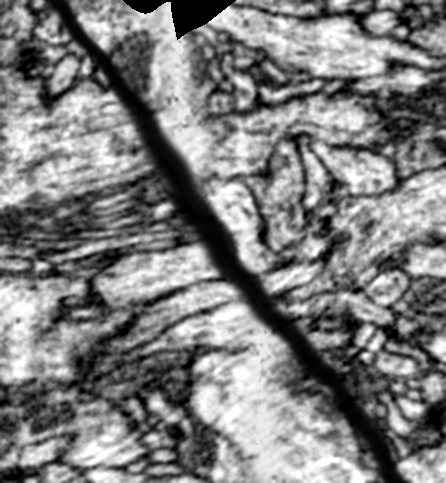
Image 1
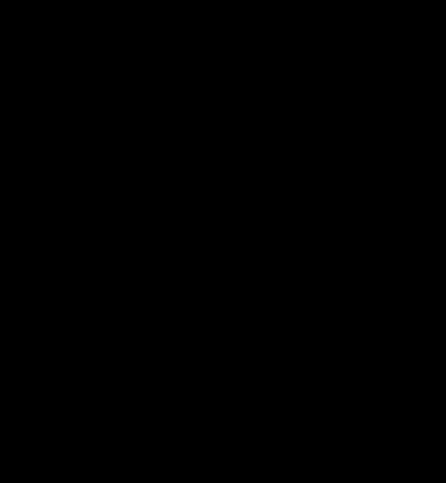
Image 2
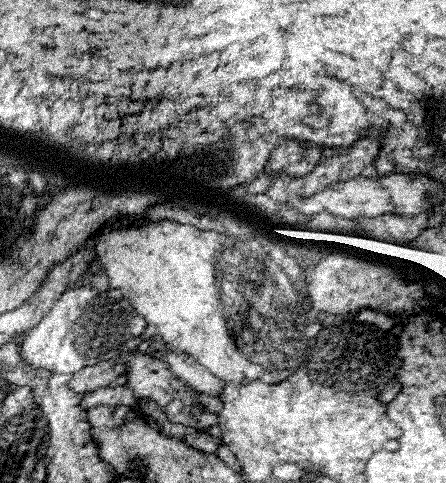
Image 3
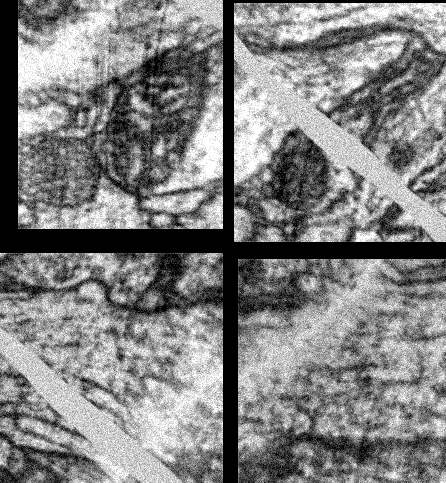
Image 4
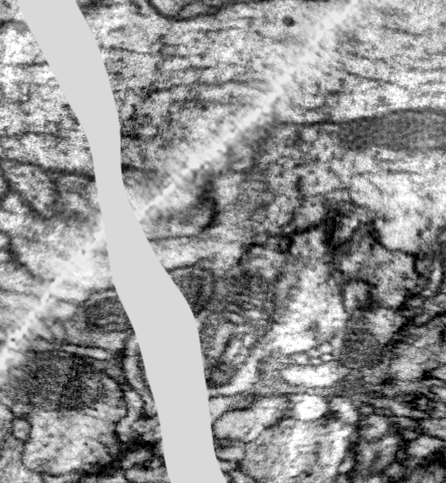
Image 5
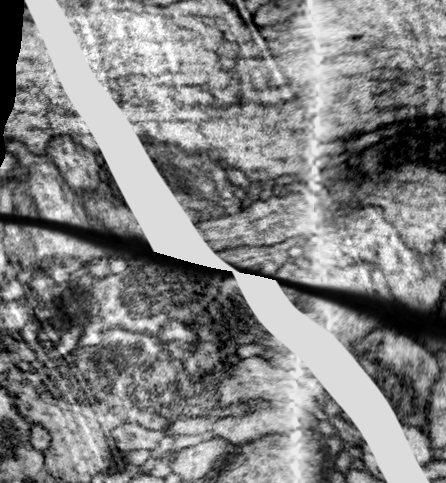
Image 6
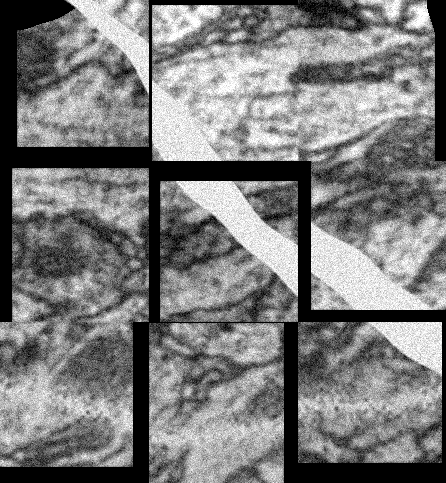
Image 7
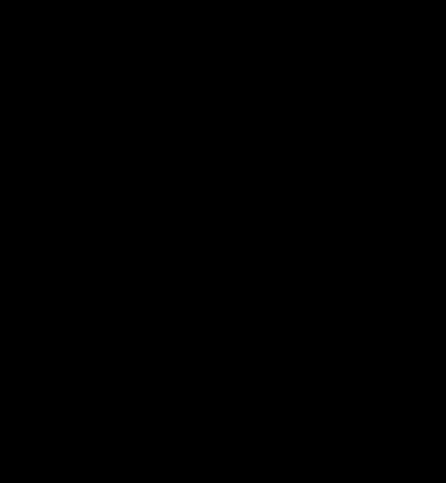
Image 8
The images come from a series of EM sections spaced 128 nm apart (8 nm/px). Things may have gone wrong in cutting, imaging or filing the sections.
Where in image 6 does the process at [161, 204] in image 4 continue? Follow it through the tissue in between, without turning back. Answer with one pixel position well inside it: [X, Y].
[130, 438]

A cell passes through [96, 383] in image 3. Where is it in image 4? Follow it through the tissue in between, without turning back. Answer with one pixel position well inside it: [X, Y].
[272, 211]

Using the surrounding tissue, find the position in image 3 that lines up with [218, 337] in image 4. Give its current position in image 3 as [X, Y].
[194, 16]

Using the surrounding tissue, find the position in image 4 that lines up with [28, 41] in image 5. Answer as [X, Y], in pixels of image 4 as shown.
[45, 309]

